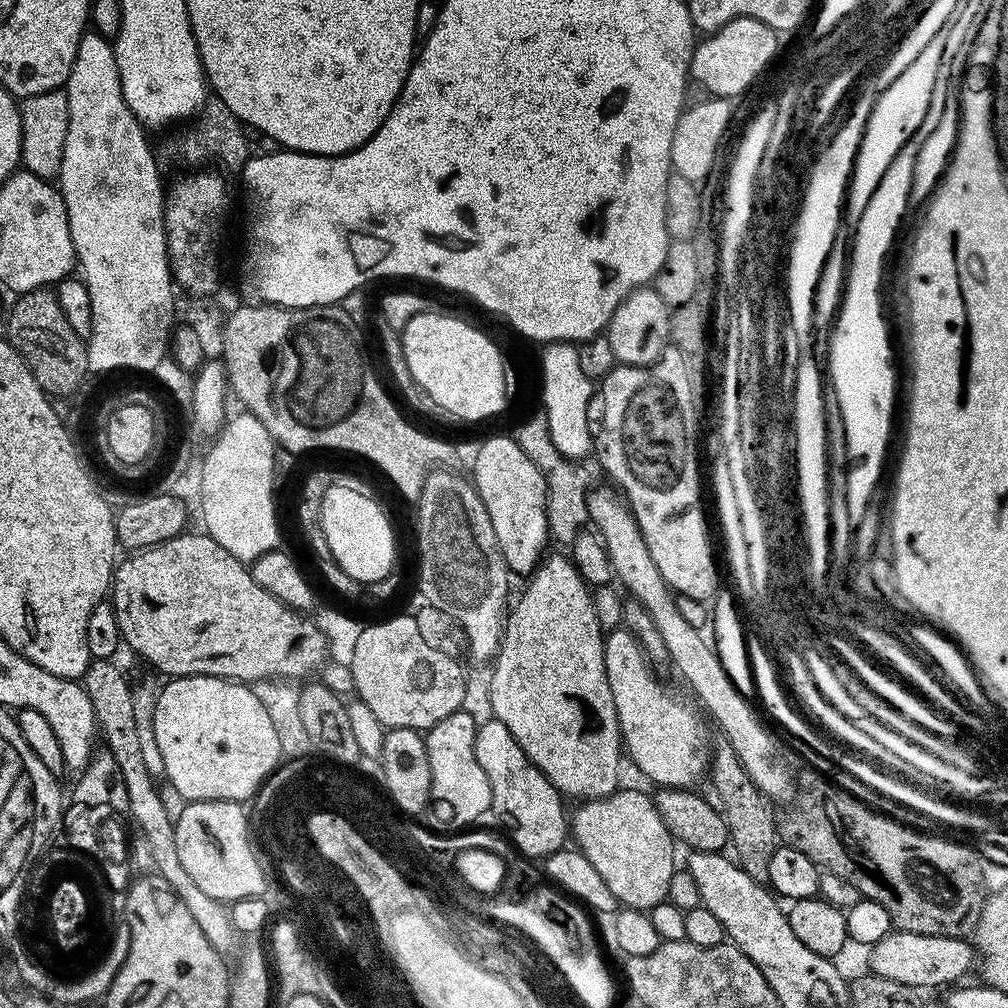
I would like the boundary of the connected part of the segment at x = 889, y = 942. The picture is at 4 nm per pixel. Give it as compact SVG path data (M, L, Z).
M893 930L886 938L871 945L868 964L871 975L890 978L917 990L955 985L972 968L974 948L967 939L942 938Z

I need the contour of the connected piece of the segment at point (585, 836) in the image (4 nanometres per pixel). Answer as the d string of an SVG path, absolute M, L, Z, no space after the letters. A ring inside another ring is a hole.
M628 788L600 800L581 803L579 807L576 817L573 815L570 820L571 835L576 835L579 851L592 863L594 870L602 874L617 901L629 909L641 910L665 903L674 871L674 841L658 814L655 799Z

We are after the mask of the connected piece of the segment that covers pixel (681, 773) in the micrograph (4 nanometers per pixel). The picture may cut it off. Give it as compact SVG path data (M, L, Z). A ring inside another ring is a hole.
M617 627L605 635L604 665L627 759L629 756L637 770L660 788L691 789L703 776L705 779L710 768L710 752L701 713L696 713L656 677L653 662L625 627Z

